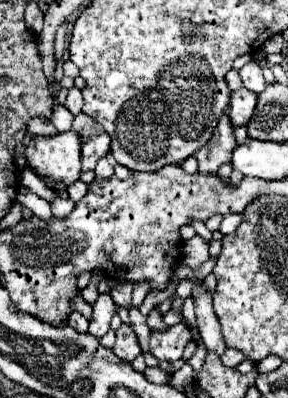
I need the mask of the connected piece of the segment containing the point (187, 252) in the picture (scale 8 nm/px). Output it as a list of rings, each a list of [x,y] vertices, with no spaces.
[[[195,235],[193,239],[185,241],[183,259],[193,271],[197,271],[209,259],[209,241],[205,241],[201,235]]]

